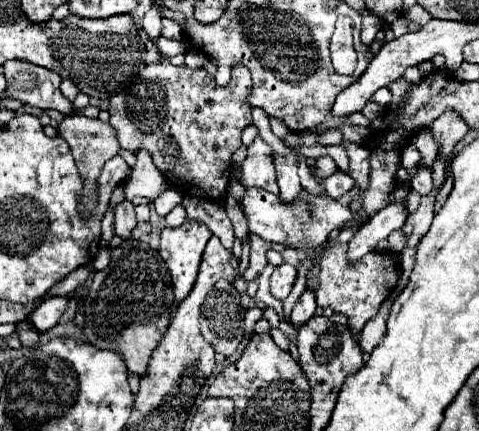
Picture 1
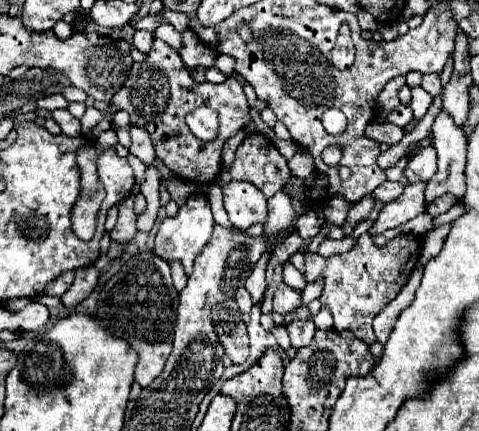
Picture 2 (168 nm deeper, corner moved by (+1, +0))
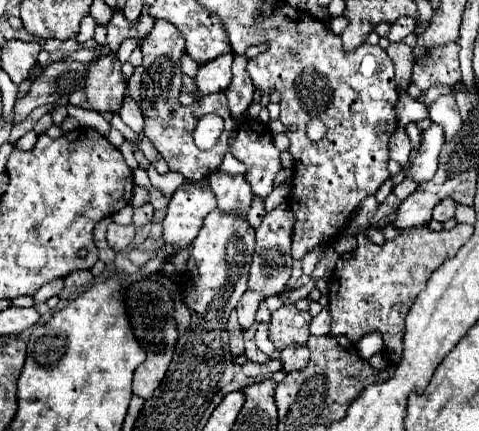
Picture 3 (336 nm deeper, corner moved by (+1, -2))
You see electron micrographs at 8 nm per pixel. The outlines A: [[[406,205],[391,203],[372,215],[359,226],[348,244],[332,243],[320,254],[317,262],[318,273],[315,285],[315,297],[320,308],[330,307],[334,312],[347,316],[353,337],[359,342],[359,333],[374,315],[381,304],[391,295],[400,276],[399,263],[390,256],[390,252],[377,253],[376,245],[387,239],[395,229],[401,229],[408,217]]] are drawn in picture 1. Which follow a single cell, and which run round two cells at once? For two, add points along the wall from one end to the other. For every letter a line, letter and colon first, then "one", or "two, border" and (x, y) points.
A: two, border (347, 244), (345, 259), (349, 264), (354, 264), (365, 254), (374, 250)

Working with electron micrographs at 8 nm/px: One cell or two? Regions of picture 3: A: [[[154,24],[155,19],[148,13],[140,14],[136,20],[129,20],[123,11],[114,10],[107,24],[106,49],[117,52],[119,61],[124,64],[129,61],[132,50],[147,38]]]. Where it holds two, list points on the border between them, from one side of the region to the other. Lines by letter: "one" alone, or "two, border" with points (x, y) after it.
A: two, border (143, 39), (140, 37), (129, 37), (118, 47), (117, 52)

